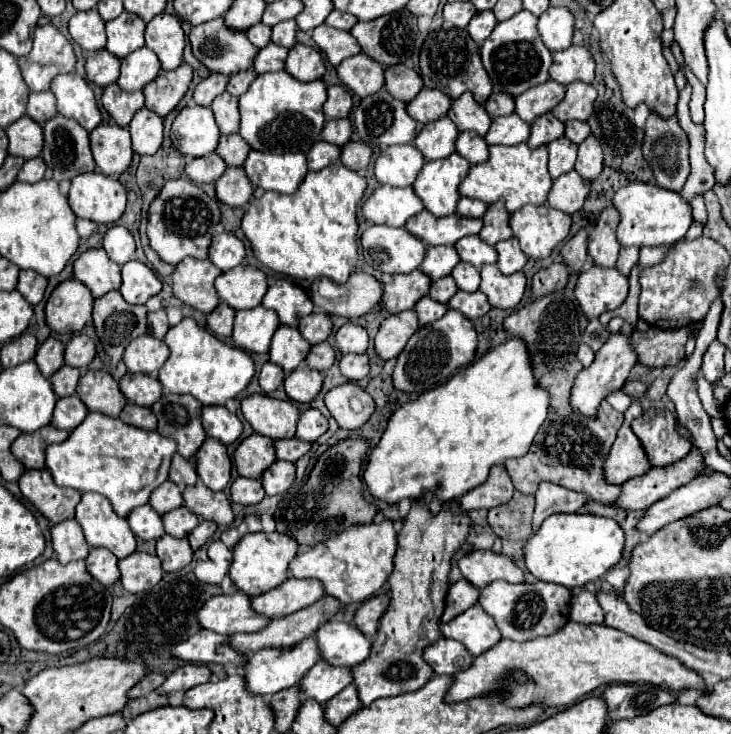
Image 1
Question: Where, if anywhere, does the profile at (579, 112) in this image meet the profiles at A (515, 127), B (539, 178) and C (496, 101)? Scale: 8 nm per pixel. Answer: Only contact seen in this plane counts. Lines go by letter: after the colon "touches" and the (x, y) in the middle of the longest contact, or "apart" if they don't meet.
A: apart
B: apart
C: apart

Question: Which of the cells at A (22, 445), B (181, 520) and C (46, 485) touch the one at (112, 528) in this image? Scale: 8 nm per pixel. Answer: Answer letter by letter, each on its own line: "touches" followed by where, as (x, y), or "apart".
A: apart
B: apart
C: touches (76, 506)

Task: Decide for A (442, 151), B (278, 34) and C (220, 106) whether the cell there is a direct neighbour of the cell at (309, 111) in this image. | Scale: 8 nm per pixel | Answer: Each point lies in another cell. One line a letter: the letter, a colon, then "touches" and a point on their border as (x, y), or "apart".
A: apart
B: apart
C: touches (239, 114)

